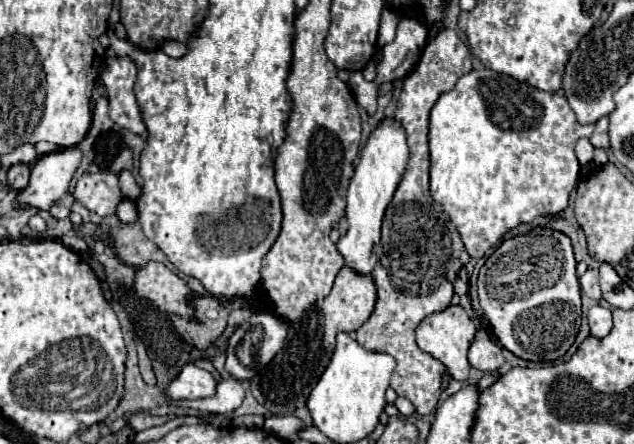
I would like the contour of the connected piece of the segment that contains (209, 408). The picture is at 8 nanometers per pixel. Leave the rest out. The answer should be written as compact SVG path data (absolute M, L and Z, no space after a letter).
M224 379L218 383L216 395L196 401L170 401L182 407L198 409L202 413L234 413L244 401L244 389L236 379Z

